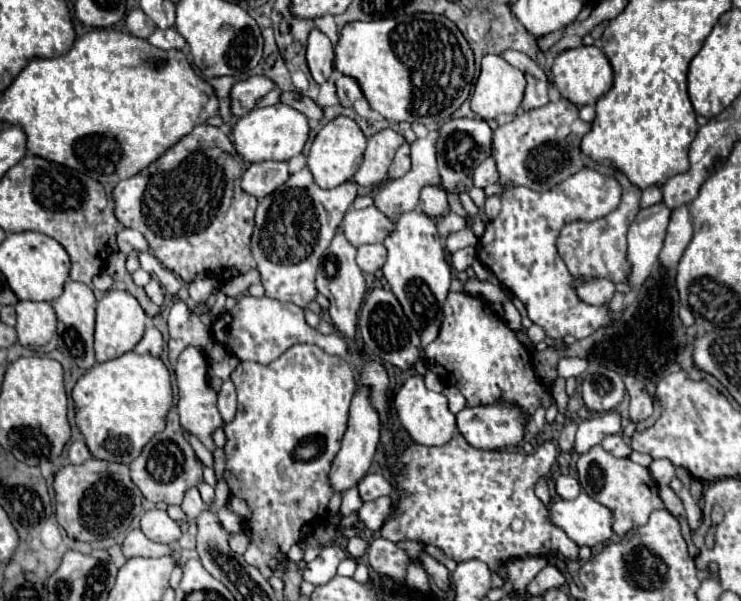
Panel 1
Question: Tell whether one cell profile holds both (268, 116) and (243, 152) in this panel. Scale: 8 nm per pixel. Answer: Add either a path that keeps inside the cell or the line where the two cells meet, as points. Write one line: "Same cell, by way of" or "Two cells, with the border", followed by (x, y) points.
Same cell, by way of (264, 113)

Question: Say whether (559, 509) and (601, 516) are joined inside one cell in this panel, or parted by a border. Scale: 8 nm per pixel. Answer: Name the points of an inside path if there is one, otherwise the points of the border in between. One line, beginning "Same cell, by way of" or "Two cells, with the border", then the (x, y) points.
Same cell, by way of (596, 518)

